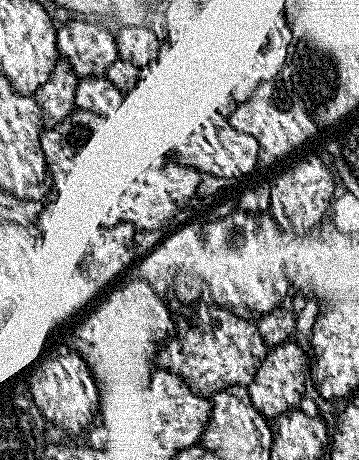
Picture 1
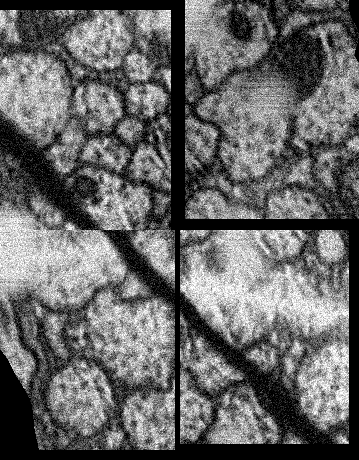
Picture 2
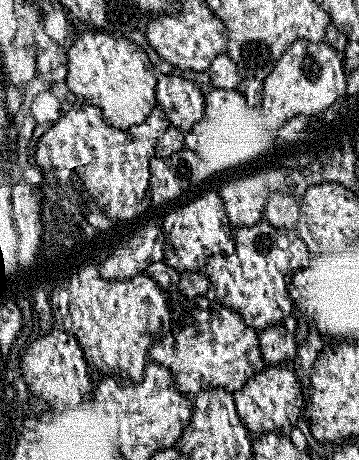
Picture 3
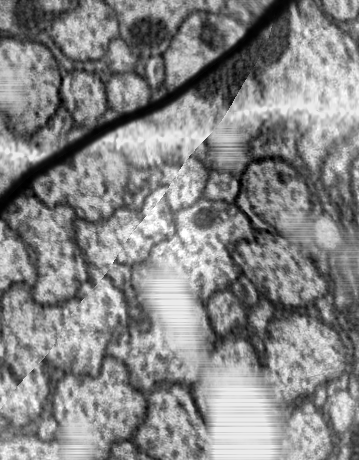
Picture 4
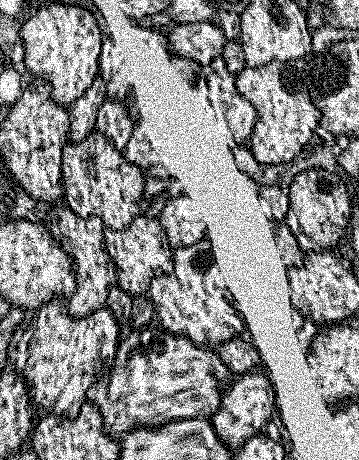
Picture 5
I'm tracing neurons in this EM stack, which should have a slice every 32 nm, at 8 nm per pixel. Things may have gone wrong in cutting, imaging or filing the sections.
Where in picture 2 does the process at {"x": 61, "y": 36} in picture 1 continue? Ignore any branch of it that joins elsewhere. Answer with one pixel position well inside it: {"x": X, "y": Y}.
{"x": 101, "y": 106}

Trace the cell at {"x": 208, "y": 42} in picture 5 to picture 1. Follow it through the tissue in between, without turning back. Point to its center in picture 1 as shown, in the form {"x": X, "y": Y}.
{"x": 138, "y": 45}

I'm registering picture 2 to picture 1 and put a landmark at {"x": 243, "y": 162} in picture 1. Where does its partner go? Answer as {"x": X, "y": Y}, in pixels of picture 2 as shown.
{"x": 203, "y": 153}

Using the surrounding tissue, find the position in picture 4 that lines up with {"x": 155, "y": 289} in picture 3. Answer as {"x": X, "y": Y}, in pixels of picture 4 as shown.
{"x": 112, "y": 288}

